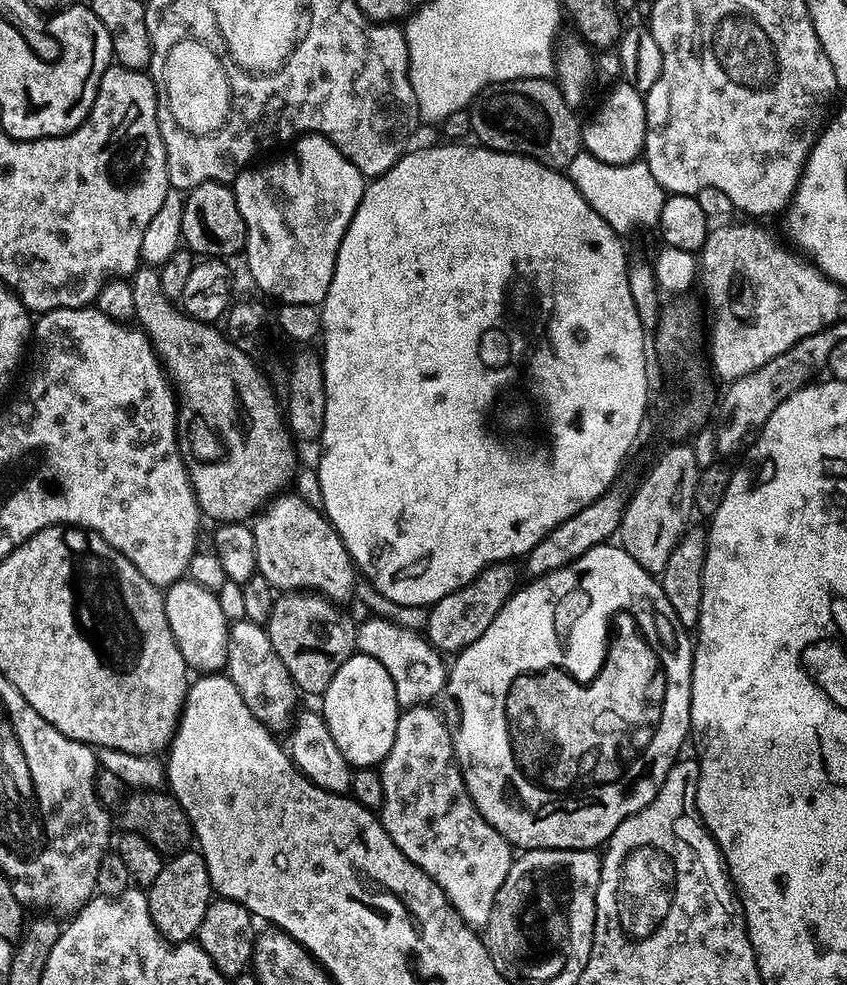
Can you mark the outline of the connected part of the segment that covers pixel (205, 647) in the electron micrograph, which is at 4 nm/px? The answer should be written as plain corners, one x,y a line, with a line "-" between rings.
187,578
174,581
164,592
170,634
174,634
174,642
178,642
178,650
182,650
189,669
200,674
219,673
226,665
230,616
224,613
220,598
217,593
206,590
206,586
198,586
198,582

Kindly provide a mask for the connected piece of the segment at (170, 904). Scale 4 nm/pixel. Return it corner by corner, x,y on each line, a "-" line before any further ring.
181,850
169,855
158,878
154,878
154,882
146,888
150,918
164,938
173,942
187,940
196,933
202,922
202,914
206,914
209,904
214,899
210,874
206,870
203,856
199,851
188,851

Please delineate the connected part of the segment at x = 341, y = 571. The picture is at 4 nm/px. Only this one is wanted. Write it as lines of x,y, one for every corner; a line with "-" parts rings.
277,494
251,517
257,573
277,593
310,592
333,602
353,595
354,565
319,507
295,494

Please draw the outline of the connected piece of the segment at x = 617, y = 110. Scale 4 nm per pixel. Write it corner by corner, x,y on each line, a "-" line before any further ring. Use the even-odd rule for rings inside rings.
626,80
615,81
603,96
592,118
581,127
583,149
610,165
626,165
641,157
645,142
645,102
643,93

